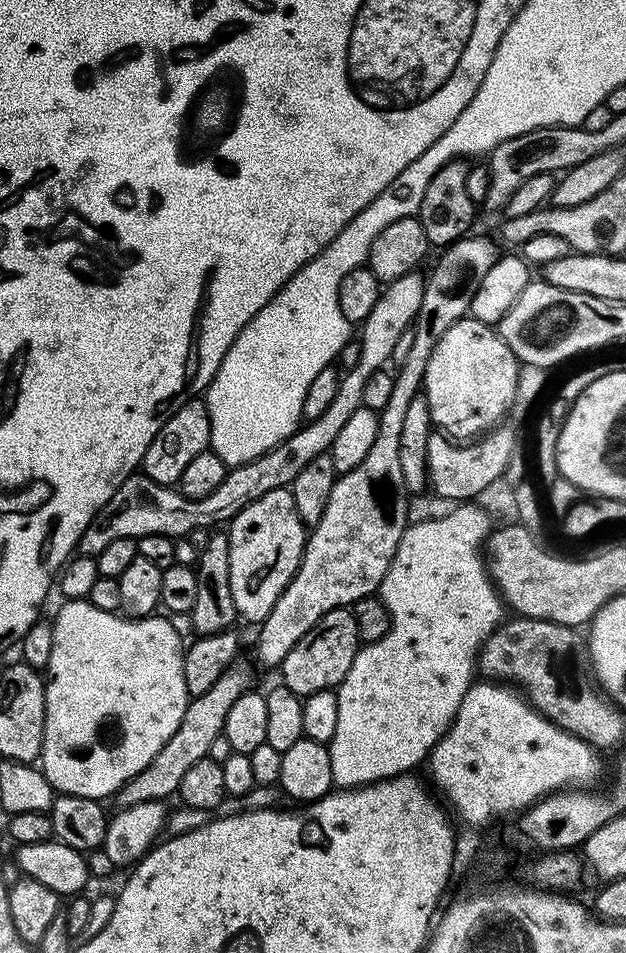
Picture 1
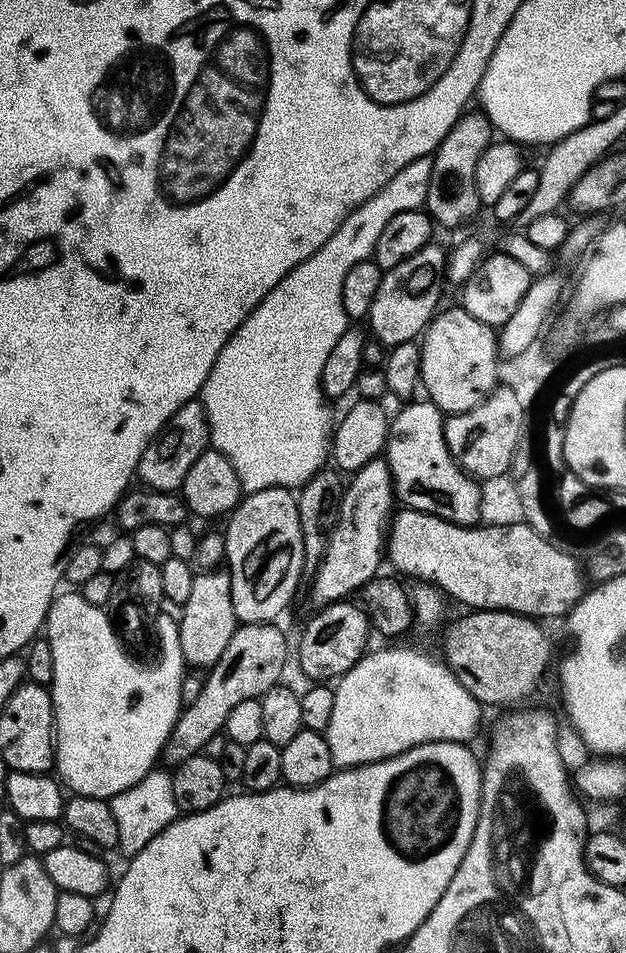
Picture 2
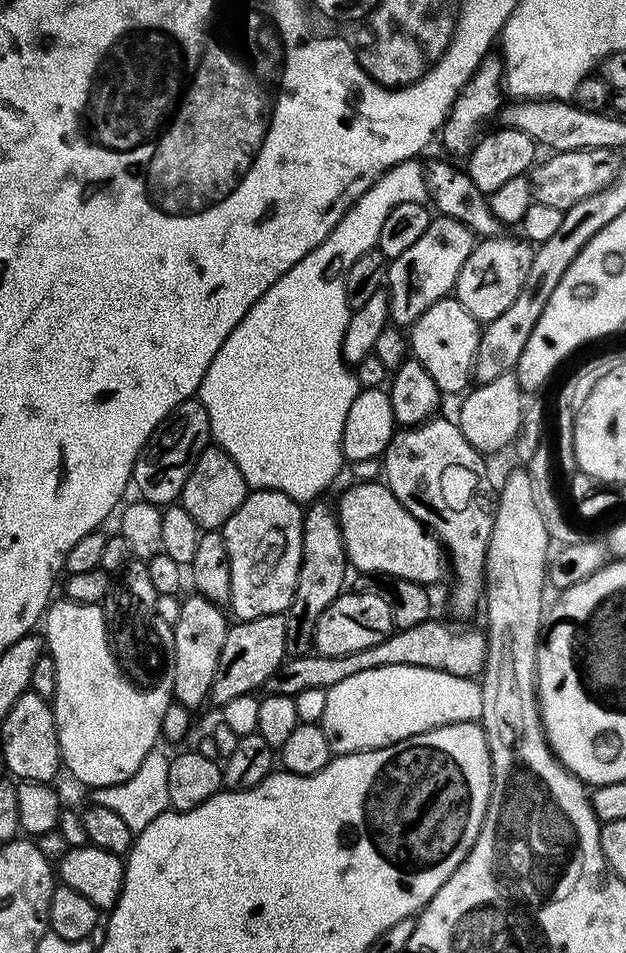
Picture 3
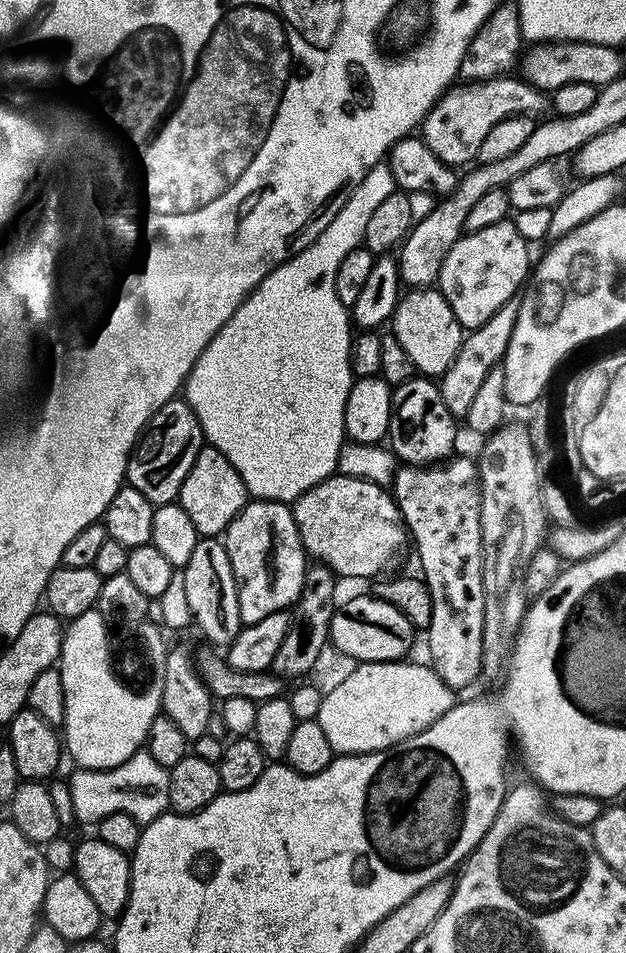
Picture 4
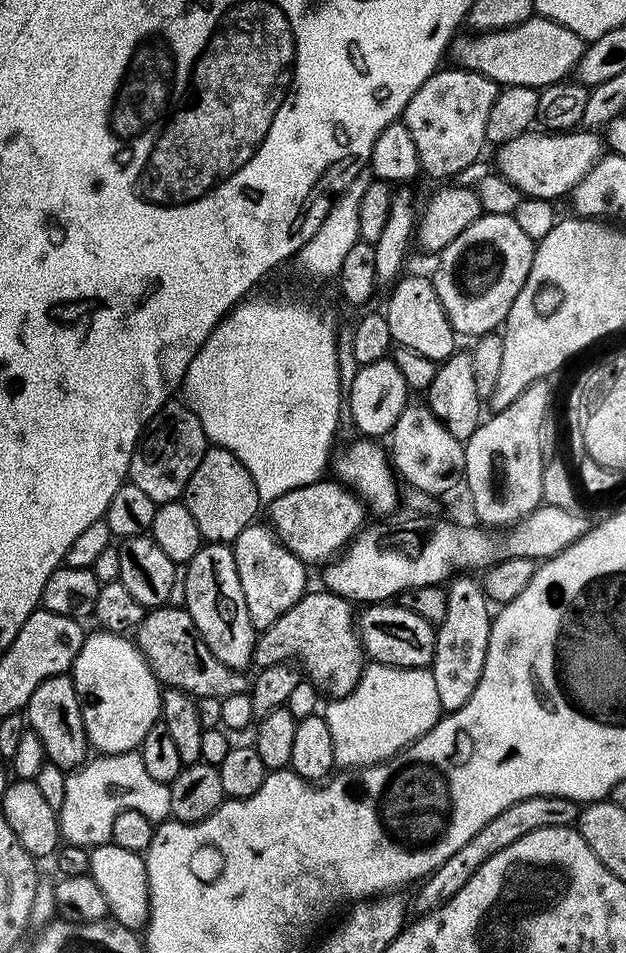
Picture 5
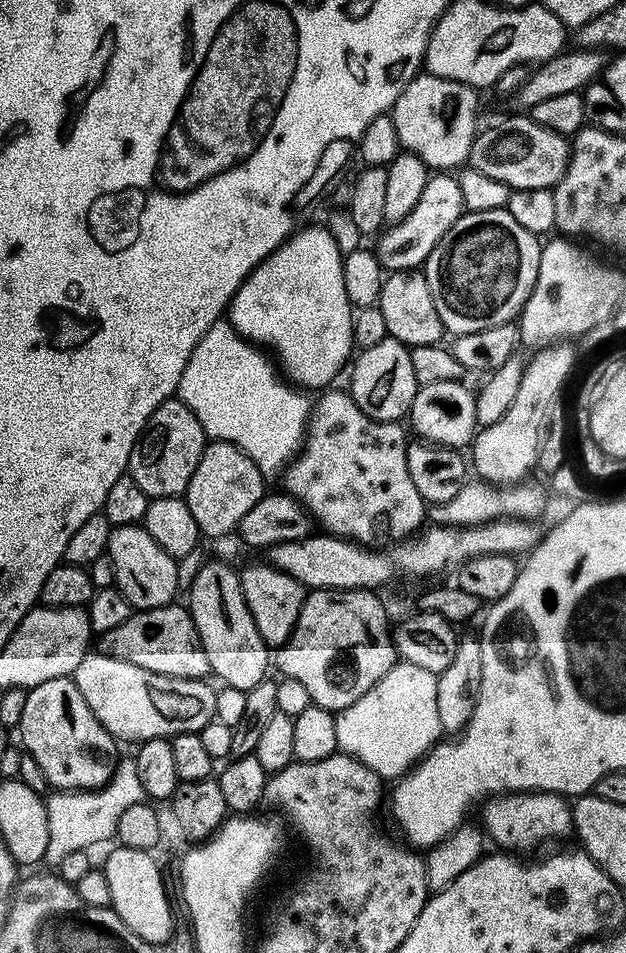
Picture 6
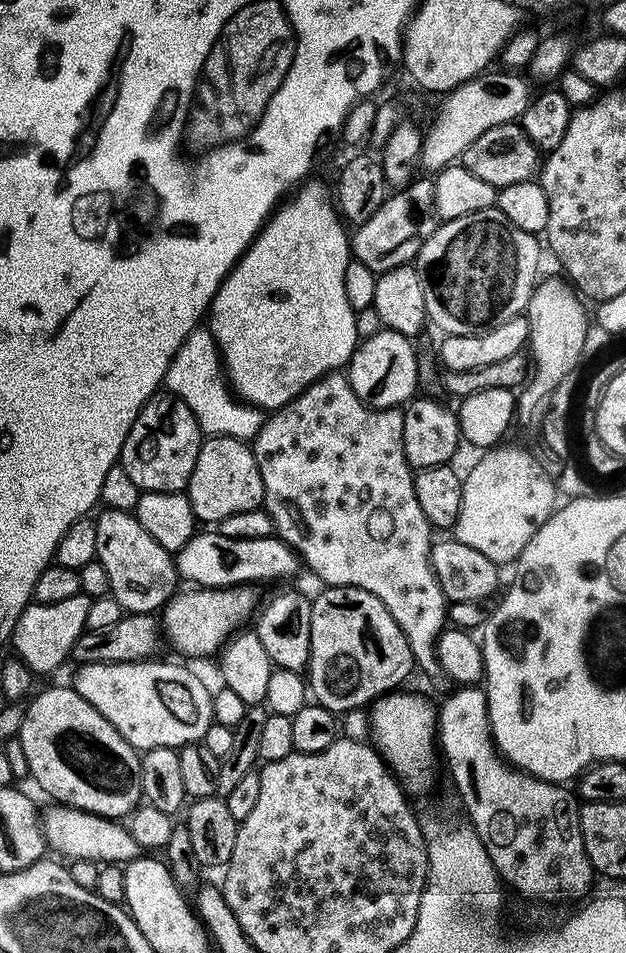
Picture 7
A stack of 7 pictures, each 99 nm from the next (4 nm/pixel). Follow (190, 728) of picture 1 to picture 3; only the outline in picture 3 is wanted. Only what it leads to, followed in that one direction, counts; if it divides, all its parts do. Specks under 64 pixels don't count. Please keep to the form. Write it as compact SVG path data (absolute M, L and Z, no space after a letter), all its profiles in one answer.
M263 616L253 620L241 620L233 623L226 634L226 646L222 646L222 658L218 658L218 674L214 674L214 686L210 697L217 706L229 704L234 698L247 696L252 688L263 689L272 677L272 660L283 661L286 653L281 643L286 634L285 617Z

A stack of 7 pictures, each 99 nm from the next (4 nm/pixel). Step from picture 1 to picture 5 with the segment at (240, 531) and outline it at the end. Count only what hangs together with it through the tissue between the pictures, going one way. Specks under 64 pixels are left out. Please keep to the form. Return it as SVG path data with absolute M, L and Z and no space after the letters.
M253 522L238 534L238 538L230 545L234 562L237 563L238 579L245 594L246 607L249 610L250 622L257 630L269 628L290 606L294 606L304 597L308 576L306 565L299 560L272 531L271 527L264 522Z

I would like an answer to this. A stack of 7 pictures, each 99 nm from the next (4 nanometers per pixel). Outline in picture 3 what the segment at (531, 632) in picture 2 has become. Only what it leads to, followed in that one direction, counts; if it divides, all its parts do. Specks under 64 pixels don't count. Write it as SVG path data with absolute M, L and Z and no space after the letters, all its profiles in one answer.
M430 618L413 628L401 628L393 631L378 646L358 650L349 656L322 656L309 654L289 659L284 669L273 671L268 679L267 691L283 696L297 696L302 690L315 688L333 688L338 682L350 678L353 674L362 674L362 670L374 670L382 666L418 666L449 672L455 676L476 678L484 671L484 660L488 654L488 637L476 628L454 628L443 624L437 618Z

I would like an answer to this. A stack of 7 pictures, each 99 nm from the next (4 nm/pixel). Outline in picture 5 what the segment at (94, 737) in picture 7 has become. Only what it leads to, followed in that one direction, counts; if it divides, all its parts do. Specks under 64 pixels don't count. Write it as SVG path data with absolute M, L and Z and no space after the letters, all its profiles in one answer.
M71 675L46 678L46 682L42 682L38 690L34 690L34 694L30 694L30 702L26 709L26 724L42 742L47 763L56 764L65 770L78 769L85 763L90 745L88 736L84 733L80 695L76 692Z

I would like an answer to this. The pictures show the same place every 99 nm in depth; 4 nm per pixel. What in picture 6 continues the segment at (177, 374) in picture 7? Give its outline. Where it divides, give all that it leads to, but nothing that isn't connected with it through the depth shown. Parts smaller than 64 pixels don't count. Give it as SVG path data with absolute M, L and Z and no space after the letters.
M224 318L215 320L206 334L202 334L198 346L194 346L190 362L186 362L186 370L182 370L178 389L178 398L192 411L194 418L198 418L205 437L238 446L256 463L265 478L279 477L302 447L310 424L310 400L308 404L303 395L307 396L281 375L277 365L257 345L234 332Z

